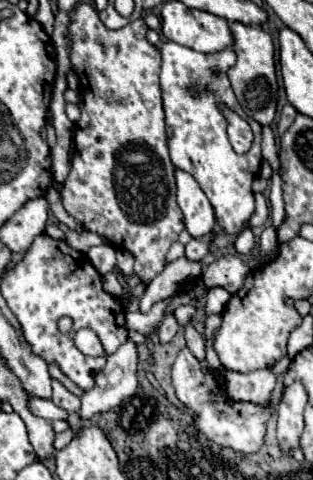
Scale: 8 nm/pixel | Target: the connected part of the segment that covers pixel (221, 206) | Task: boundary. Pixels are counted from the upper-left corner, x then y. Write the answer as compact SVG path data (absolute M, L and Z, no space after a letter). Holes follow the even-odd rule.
M166 41L160 49L162 53L162 73L160 73L160 87L162 87L162 103L166 113L166 133L168 133L168 149L170 159L176 169L190 173L206 197L210 199L216 223L230 235L238 235L250 215L254 213L254 193L252 181L260 175L260 141L262 141L262 127L244 113L240 103L234 97L226 71L234 67L236 53L232 49L224 49L212 55L198 53L174 41ZM212 69L220 69L220 73L212 73ZM226 105L234 113L242 115L244 121L250 123L254 131L254 143L248 153L238 155L226 135L226 117L220 109Z

